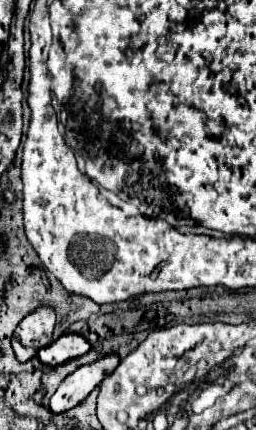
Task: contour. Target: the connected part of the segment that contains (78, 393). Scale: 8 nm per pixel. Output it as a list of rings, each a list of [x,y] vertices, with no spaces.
[[[111,354],[93,364],[81,366],[73,374],[69,374],[49,400],[51,414],[61,414],[81,404],[93,392],[93,388],[97,388],[103,382],[103,378],[117,368],[117,364],[119,358]]]

